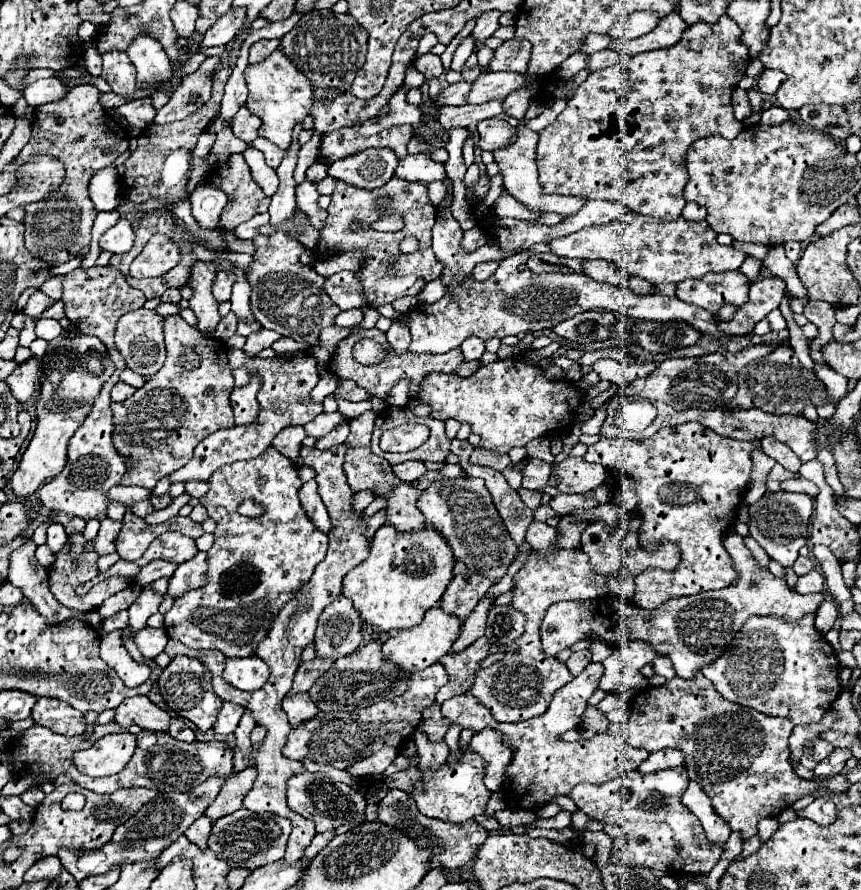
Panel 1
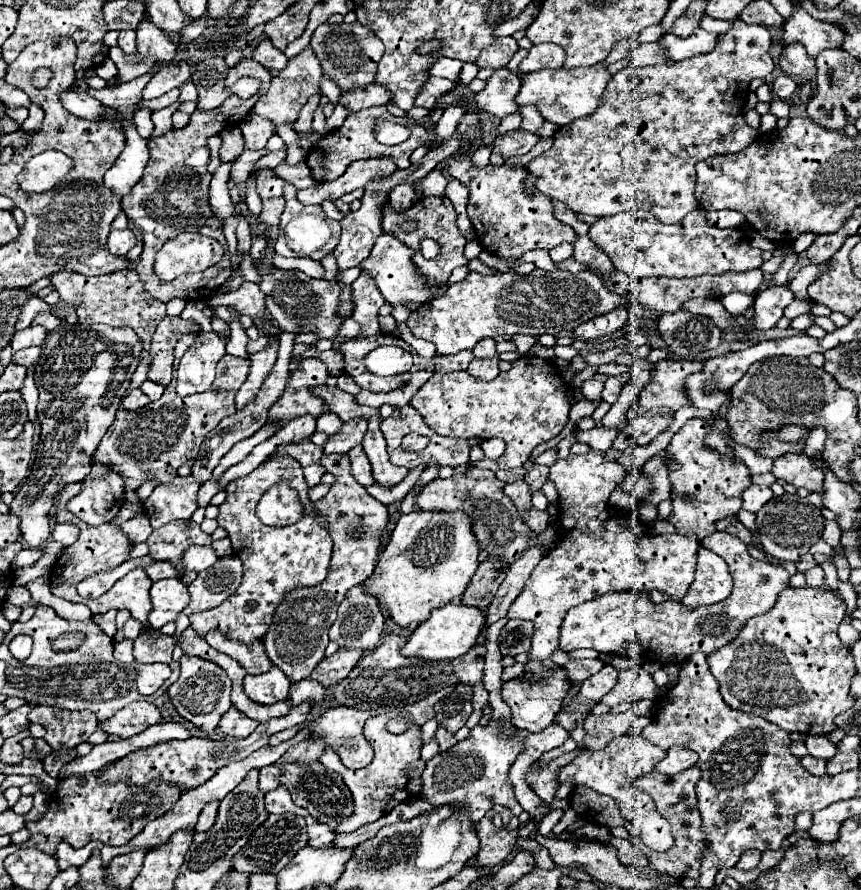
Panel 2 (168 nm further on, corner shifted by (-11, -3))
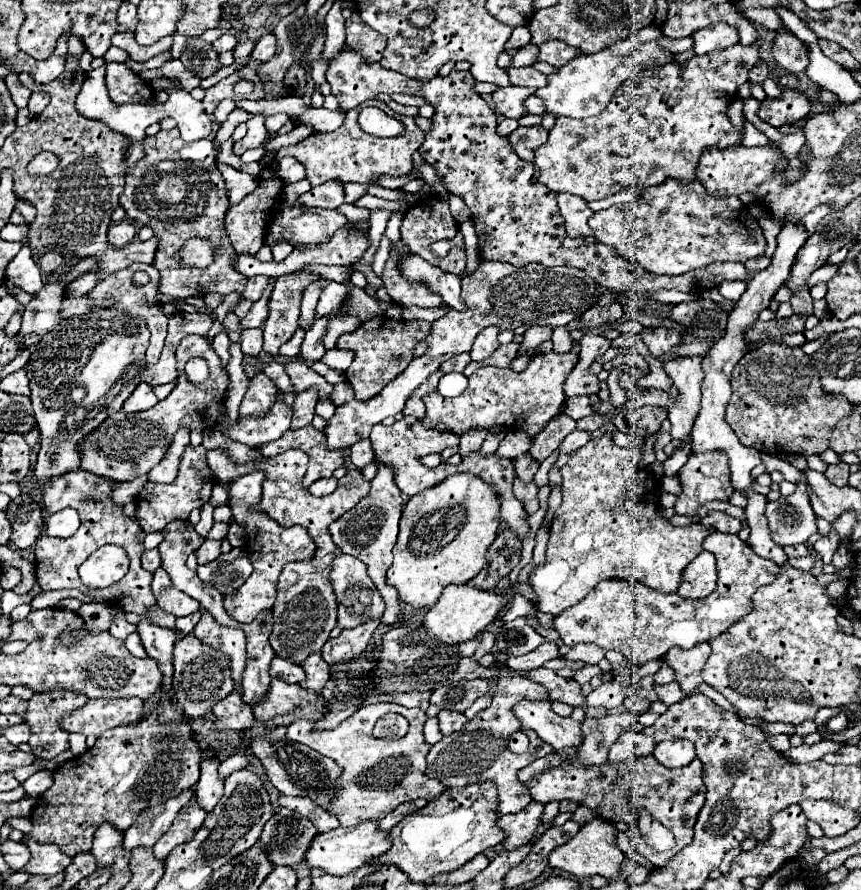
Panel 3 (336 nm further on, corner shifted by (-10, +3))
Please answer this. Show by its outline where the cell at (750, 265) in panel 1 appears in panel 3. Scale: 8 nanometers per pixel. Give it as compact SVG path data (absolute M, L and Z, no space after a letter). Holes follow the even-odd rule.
M770 216L761 217L758 219L758 223L763 229L763 233L767 241L764 255L771 257L776 249L776 236L783 226Z

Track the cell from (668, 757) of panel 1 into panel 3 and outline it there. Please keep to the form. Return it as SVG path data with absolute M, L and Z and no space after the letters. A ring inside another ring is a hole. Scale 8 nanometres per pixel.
M682 739L682 741L664 741L664 743L658 743L652 755L664 767L676 769L676 767L688 765L696 757L696 751L694 751L694 743Z

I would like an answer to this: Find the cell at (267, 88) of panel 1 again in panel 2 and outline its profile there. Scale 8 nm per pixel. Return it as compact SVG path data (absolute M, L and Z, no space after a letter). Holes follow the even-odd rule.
M305 47L301 55L293 57L287 67L271 79L271 87L267 91L267 95L259 97L257 105L253 107L253 113L257 115L263 115L263 117L269 117L273 121L275 127L279 125L293 125L293 121L297 119L301 107L307 103L307 99L313 95L313 93L319 93L319 81L321 81L321 65L319 65L319 59L315 57L315 53ZM289 107L289 109L287 109Z

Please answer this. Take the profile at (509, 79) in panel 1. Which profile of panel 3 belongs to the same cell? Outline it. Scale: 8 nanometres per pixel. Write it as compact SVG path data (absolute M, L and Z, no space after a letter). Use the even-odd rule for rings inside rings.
M626 37L598 53L590 55L578 55L566 65L558 67L552 75L548 75L548 85L536 89L536 97L540 97L546 105L546 113L552 113L554 117L592 117L598 115L606 105L610 103L610 97L618 89L620 81L626 77L636 75L638 71L654 65L664 65L670 63L672 53L666 49L658 49L658 45L652 43L640 43L636 37Z

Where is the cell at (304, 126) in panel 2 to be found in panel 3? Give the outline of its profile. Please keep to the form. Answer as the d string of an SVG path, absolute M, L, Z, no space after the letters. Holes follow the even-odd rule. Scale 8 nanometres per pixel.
M320 57L320 59L316 59L316 61L312 63L310 73L312 73L312 79L314 79L314 90L319 91L321 85L326 83L326 77L324 77L326 69L328 69L328 63L326 63L322 57Z

